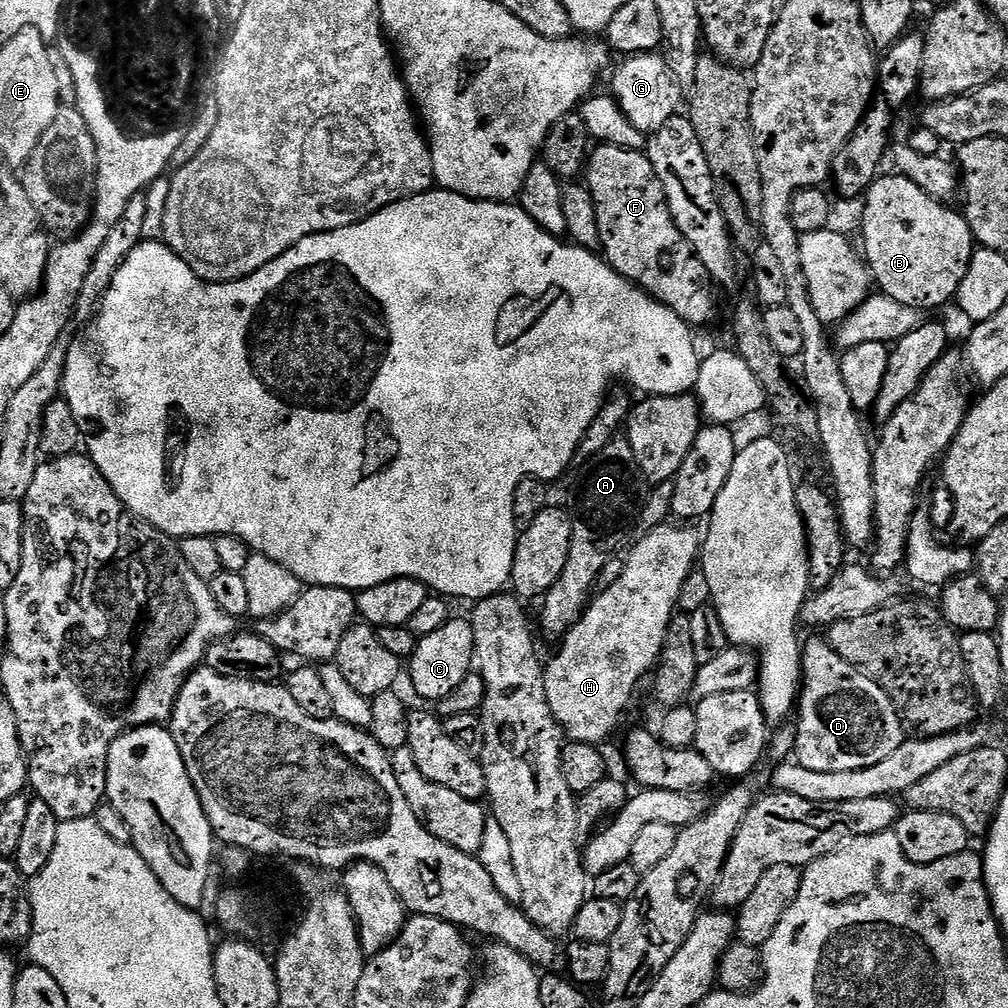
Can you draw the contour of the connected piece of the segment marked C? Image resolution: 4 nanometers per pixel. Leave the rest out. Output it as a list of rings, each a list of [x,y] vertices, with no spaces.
[[[449,618],[442,630],[434,630],[434,634],[426,634],[416,641],[416,649],[411,660],[407,661],[406,672],[412,675],[412,688],[424,700],[442,702],[458,686],[474,668],[474,630],[471,619],[456,620]]]

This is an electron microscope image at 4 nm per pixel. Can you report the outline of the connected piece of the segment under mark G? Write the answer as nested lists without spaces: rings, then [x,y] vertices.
[[[643,53],[629,57],[611,73],[610,94],[616,99],[623,114],[633,127],[645,134],[661,129],[666,122],[672,120],[680,111],[684,89],[666,66],[663,55],[659,53]]]

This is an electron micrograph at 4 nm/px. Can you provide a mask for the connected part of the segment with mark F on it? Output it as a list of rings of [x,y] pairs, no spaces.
[[[597,143],[591,149],[586,165],[586,183],[594,198],[594,210],[598,214],[598,232],[603,259],[622,278],[643,288],[652,299],[666,307],[689,326],[708,324],[716,316],[716,292],[712,276],[692,252],[690,242],[678,230],[668,209],[668,199],[662,190],[658,174],[643,151],[620,148],[618,145]]]

